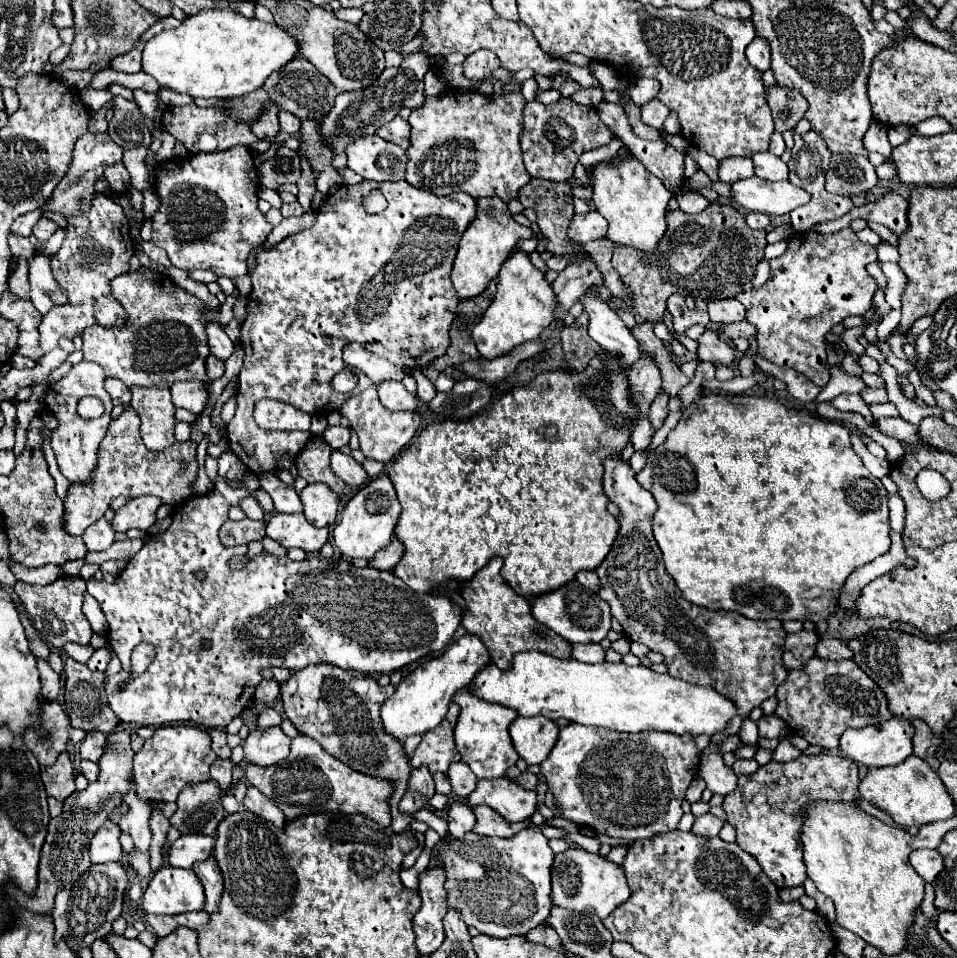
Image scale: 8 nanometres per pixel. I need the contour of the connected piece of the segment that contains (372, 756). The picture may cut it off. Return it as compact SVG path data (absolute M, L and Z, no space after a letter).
M317 663L303 667L303 671L293 671L291 677L281 683L281 701L285 715L301 735L315 739L329 755L335 755L335 759L341 759L349 767L395 783L395 795L391 797L391 829L399 833L409 831L415 817L403 815L397 809L407 789L411 771L409 759L403 753L403 745L383 731L379 719L379 707L393 691L393 687L381 687L371 675L363 675L361 671L343 671L341 667L331 667L331 663Z

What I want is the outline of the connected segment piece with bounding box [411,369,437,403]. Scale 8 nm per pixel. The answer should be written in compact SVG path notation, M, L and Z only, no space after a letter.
M413 369L413 371L411 371L411 377L417 381L417 397L419 397L421 401L429 403L429 401L435 397L435 393L437 393L435 385L421 373L421 369Z

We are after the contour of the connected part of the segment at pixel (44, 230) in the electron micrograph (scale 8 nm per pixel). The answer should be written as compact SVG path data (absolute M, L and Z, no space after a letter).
M43 217L43 219L39 219L37 225L33 227L33 235L39 239L39 243L43 243L43 241L47 241L47 239L53 235L53 231L55 231L57 227L59 227L59 225L57 225L55 221Z

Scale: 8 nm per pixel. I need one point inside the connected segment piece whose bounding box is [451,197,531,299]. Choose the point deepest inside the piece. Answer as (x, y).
(488, 241)

